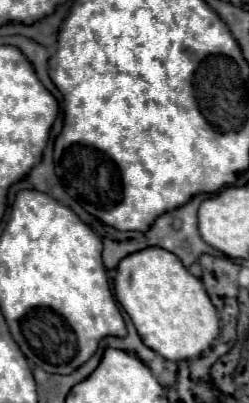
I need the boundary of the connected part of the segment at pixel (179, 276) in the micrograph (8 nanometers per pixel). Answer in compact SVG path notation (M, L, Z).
M149 247L125 257L117 267L115 297L131 317L143 343L165 359L199 357L219 335L219 315L201 279L193 277L179 257L165 249Z

